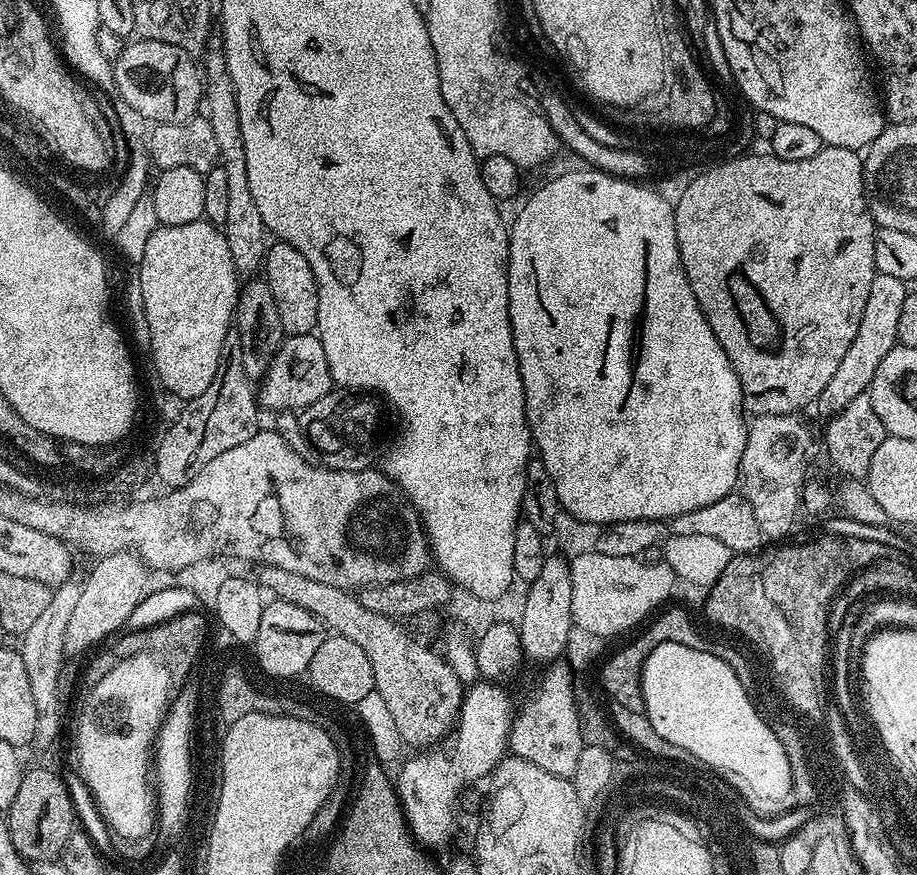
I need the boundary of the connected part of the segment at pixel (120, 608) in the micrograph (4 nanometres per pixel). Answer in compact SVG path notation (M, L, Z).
M131 551L101 556L93 564L96 565L93 566L92 573L80 584L78 603L71 612L70 622L67 623L64 648L69 655L80 654L90 646L97 647L113 634L119 633L125 627L123 624L135 614L136 607L143 602L144 591L150 588L149 569Z

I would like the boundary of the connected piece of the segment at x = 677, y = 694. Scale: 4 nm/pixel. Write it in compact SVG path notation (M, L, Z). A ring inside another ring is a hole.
M674 642L659 644L644 660L640 689L644 695L643 712L650 718L650 726L654 726L654 730L658 730L666 742L682 746L689 757L693 756L709 764L712 767L709 769L739 781L739 787L749 797L757 796L769 806L783 804L788 792L787 765L783 753L778 750L776 741L762 723L759 717L761 709L752 705L748 697L751 696L749 689L742 686L732 667L719 654L715 651L705 653Z

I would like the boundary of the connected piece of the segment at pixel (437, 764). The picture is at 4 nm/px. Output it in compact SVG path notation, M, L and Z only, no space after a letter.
M477 682L465 691L461 702L459 720L455 727L435 746L427 750L417 751L417 756L405 759L399 765L400 773L394 776L396 794L400 797L400 805L404 808L404 817L412 839L425 850L431 848L444 848L456 836L456 807L460 804L460 795L464 788L476 784L480 779L491 777L496 765L504 759L509 751L508 735L512 729L514 703L508 697L506 689L500 682Z

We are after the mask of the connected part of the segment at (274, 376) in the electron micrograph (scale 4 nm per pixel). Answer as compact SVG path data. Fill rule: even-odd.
M288 336L275 358L270 362L264 379L258 384L258 400L265 409L273 408L276 412L292 412L308 408L318 398L333 391L334 385L330 366L326 362L326 350L322 350L320 337Z

